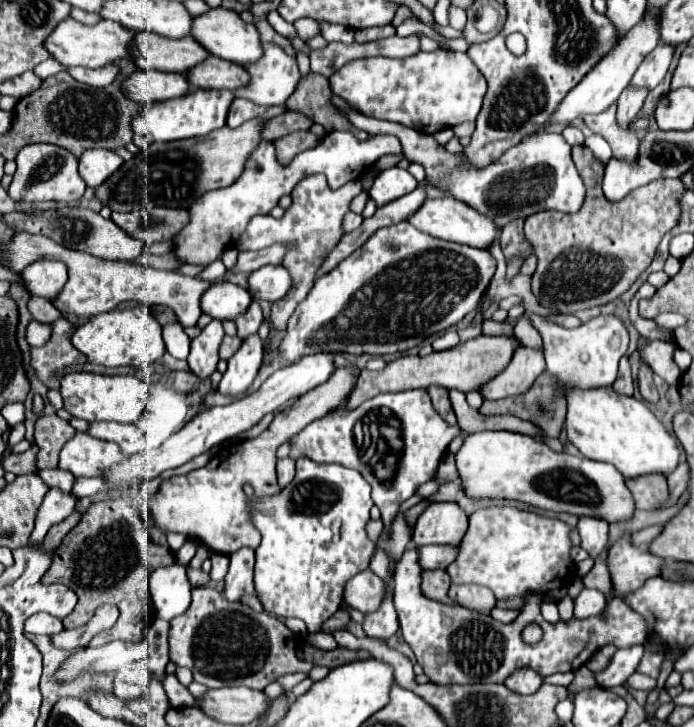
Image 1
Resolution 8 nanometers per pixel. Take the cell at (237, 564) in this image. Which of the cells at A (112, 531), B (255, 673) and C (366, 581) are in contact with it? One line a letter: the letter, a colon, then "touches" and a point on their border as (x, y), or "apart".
A: apart
B: touches (227, 598)
C: apart

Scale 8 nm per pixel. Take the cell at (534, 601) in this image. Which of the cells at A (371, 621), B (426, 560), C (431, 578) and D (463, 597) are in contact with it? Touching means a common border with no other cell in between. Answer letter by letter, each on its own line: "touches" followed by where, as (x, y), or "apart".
A: touches (394, 606)
B: touches (419, 560)
C: touches (426, 595)
D: touches (469, 608)

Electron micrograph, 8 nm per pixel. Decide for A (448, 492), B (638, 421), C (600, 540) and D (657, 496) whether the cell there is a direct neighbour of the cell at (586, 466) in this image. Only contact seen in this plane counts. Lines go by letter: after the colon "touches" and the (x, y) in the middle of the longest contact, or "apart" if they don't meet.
A: touches (460, 486)
B: touches (606, 462)
C: touches (596, 517)
D: touches (630, 492)

